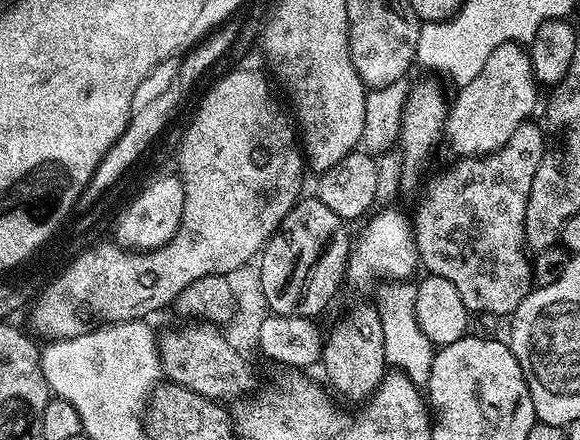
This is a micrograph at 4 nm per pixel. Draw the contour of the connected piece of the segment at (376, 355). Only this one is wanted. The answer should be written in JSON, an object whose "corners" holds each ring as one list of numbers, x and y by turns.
{"corners":[[360,303,333,327,332,332,327,332,322,356,323,367,331,394,345,404,363,404,380,388,380,382,386,374,386,364,379,306,372,304,371,307,368,303]]}

